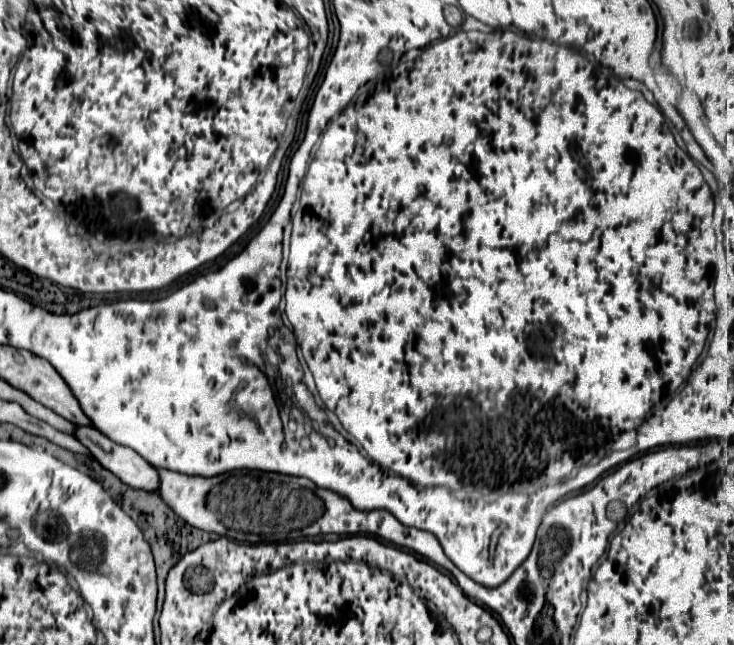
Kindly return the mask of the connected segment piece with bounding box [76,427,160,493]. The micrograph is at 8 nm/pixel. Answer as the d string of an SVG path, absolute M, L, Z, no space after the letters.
M78 427L76 439L82 441L94 459L100 461L104 469L112 471L122 483L142 491L158 491L160 477L156 467L144 461L136 451L110 441L94 427Z

